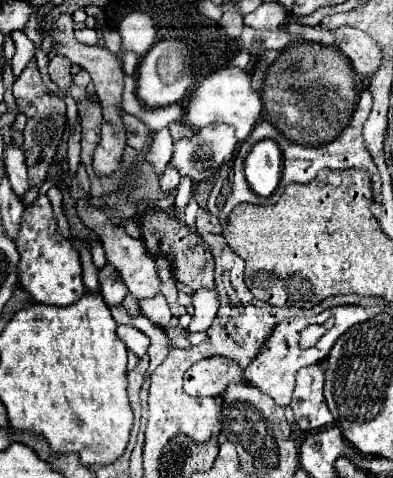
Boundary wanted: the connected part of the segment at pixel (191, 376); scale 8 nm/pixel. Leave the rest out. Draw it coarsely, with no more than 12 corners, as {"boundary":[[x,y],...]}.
{"boundary":[[223,356],[195,362],[183,376],[191,396],[219,396],[231,382],[247,382]]}

